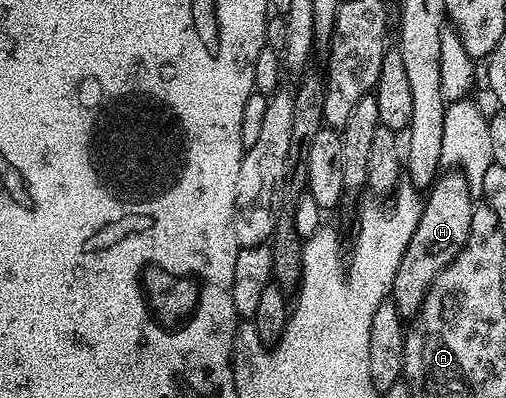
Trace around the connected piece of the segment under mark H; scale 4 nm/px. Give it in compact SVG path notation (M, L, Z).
M458 168L444 169L431 183L425 194L423 211L419 213L417 228L393 276L389 298L399 310L400 318L410 320L418 314L423 298L439 273L459 255L461 248L465 248L476 205L477 198L471 193L469 180Z

